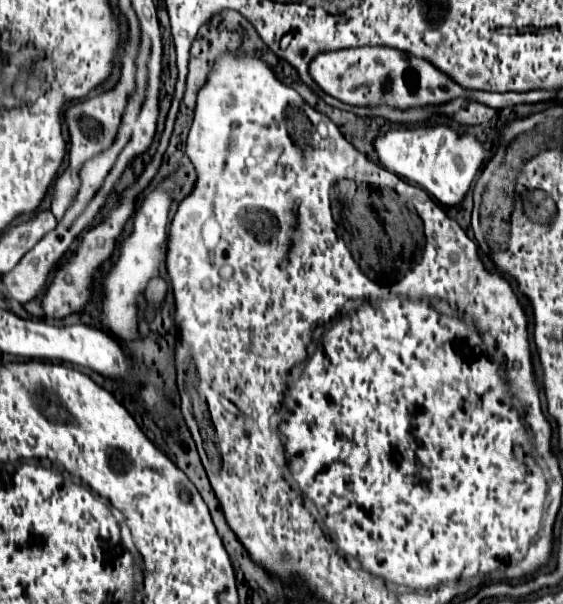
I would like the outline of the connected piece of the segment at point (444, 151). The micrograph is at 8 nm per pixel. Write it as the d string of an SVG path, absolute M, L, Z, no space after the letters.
M414 127L414 129L396 129L384 135L378 135L374 141L380 161L384 167L408 181L422 185L432 193L442 205L458 205L470 189L470 181L480 171L484 163L484 147L472 135L458 135L454 129L440 127Z

